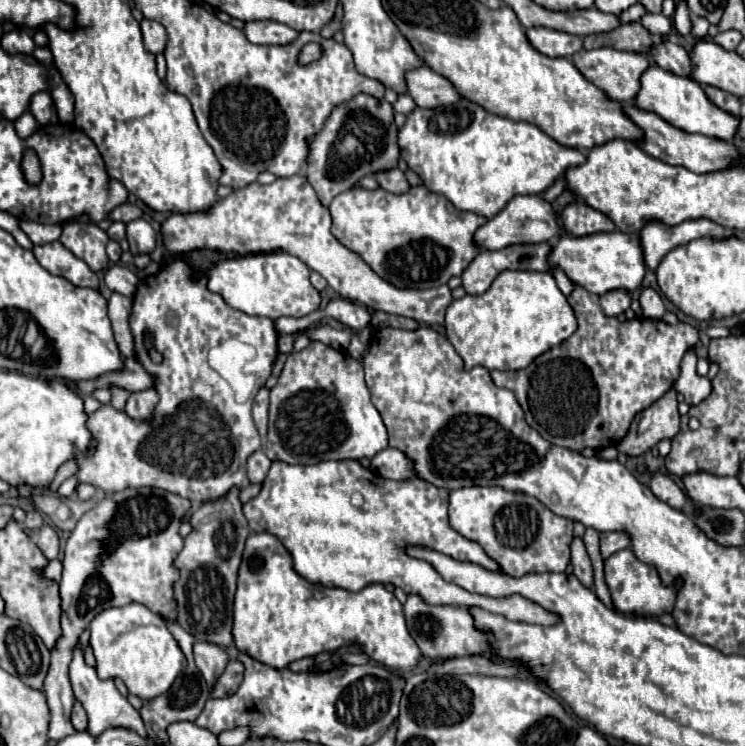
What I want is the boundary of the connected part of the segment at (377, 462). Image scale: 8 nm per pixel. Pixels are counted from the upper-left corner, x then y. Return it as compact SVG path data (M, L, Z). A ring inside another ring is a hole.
M390 447L376 453L374 459L370 461L370 465L372 465L372 469L376 469L386 479L402 481L402 479L414 475L412 463L398 449L390 449Z

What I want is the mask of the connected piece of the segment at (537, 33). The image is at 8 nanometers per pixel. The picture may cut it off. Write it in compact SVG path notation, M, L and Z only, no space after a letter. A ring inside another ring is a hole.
M532 27L526 31L526 37L542 55L548 57L572 57L584 47L582 37L546 27Z

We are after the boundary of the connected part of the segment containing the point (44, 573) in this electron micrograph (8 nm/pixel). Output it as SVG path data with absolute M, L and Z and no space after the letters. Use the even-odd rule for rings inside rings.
M48 561L48 565L44 569L38 569L40 577L50 579L50 581L60 581L60 573L62 573L62 563L60 561Z

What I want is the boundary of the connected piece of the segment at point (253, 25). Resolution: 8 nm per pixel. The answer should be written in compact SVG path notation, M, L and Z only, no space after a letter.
M250 21L244 25L244 33L248 41L258 45L290 45L300 35L278 21Z

